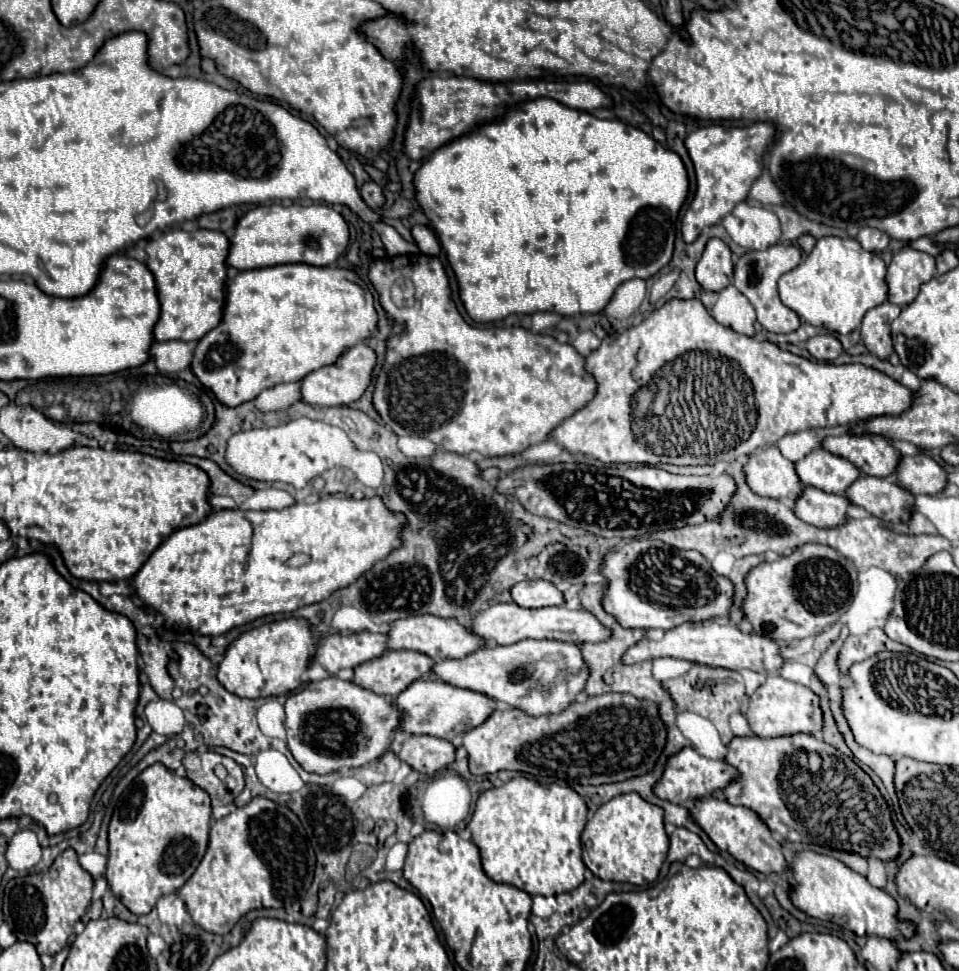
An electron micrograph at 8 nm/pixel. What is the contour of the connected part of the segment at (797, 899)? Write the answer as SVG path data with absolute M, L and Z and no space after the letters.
M803 850L795 854L795 860L789 864L789 868L797 880L797 886L793 886L793 892L791 892L791 900L805 914L813 918L829 920L837 926L843 926L855 932L857 936L865 936L867 934L865 906L869 906L873 908L873 934L885 936L887 940L893 940L893 942L901 942L917 934L917 926L913 922L905 922L897 916L899 906L895 898L891 898L881 888L871 886L865 876L853 872L843 862L825 854Z

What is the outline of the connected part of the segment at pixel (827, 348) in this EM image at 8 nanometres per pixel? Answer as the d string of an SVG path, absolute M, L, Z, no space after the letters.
M821 334L821 336L813 336L805 342L805 348L811 352L813 358L817 358L819 362L829 362L829 360L835 360L841 352L843 352L843 346L841 342L831 336L831 334Z

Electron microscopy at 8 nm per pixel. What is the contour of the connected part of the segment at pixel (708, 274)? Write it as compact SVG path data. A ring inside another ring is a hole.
M711 238L697 264L697 282L705 290L721 292L731 284L731 280L733 280L731 250L723 240Z

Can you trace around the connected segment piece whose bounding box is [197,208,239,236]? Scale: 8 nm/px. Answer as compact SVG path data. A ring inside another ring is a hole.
M225 208L225 210L213 212L213 214L205 214L197 222L199 222L199 228L217 230L217 232L223 232L229 236L229 232L233 232L233 224L237 224L237 220L239 220L239 214L231 208Z

